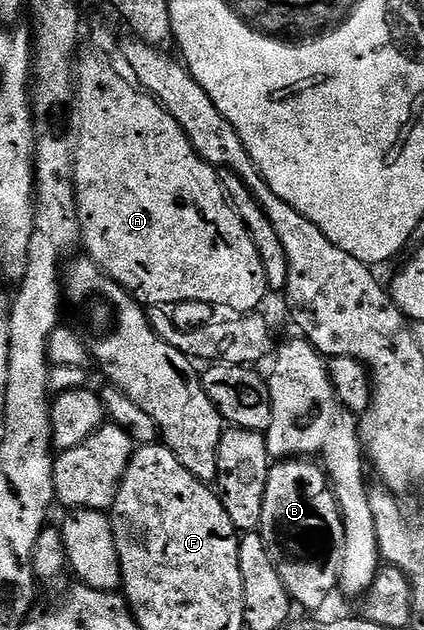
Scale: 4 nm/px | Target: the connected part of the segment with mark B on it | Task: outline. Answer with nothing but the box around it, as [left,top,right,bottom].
[258,456,345,610]

